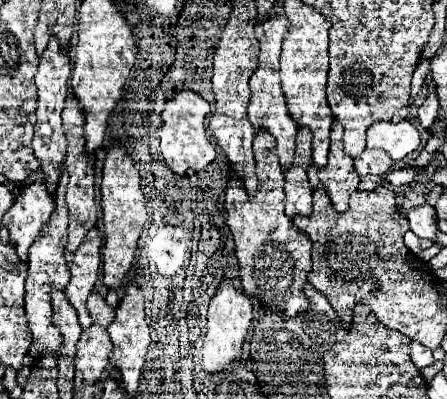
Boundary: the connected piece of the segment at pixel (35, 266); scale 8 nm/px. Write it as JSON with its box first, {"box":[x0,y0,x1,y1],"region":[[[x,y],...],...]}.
{"box":[26,166,70,356],"region":[[[62,166],[62,174],[58,180],[58,188],[56,188],[56,210],[50,216],[46,228],[42,228],[38,240],[34,240],[34,244],[30,246],[28,252],[28,278],[26,278],[26,318],[32,330],[32,356],[42,356],[48,350],[60,352],[62,350],[62,340],[60,340],[60,332],[56,330],[56,326],[52,324],[52,288],[64,290],[68,280],[70,280],[70,272],[68,272],[68,264],[64,258],[64,248],[66,248],[66,240],[68,240],[68,208],[66,208],[66,166]]]}

